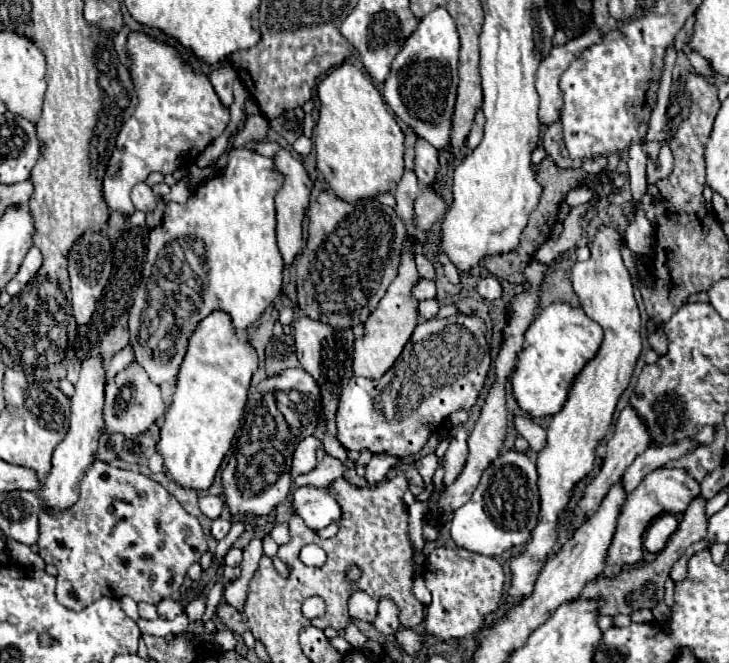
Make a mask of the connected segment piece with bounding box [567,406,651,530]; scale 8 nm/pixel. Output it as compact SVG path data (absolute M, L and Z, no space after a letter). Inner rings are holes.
M627 406L627 408L619 414L619 420L617 420L613 438L607 442L607 458L605 458L605 462L603 462L603 466L601 466L601 472L599 472L599 474L595 476L595 480L585 488L585 496L583 496L583 498L579 500L579 504L577 504L577 512L579 512L579 514L573 518L573 524L575 524L575 526L567 526L567 528L573 530L573 528L581 526L581 524L597 510L597 506L599 506L599 502L603 500L603 496L607 494L609 486L621 480L621 476L625 474L625 470L631 466L631 462L633 462L649 444L651 444L649 428L645 426L645 422L643 422L643 418L637 414L637 410L631 408L631 406Z

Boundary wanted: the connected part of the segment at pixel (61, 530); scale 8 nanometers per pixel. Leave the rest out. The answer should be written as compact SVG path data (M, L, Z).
M95 460L91 470L85 474L79 500L71 508L59 514L51 512L45 506L41 508L39 532L39 554L59 572L57 600L71 610L83 610L101 596L129 596L135 602L149 604L159 604L169 596L177 598L189 566L207 552L207 540L199 520L185 512L177 498L171 496L159 482L141 472L113 468L101 460Z

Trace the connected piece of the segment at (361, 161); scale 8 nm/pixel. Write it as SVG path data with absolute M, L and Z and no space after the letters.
M345 62L319 84L319 122L315 126L317 168L345 202L393 192L405 172L405 134L391 116L383 96L365 74Z

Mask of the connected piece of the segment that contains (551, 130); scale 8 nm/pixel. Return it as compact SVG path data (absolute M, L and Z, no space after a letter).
M553 122L545 130L545 134L543 134L543 146L545 146L547 154L555 160L557 166L561 166L561 168L569 168L571 166L571 160L569 160L567 148L565 148L565 140L563 140L561 122Z

